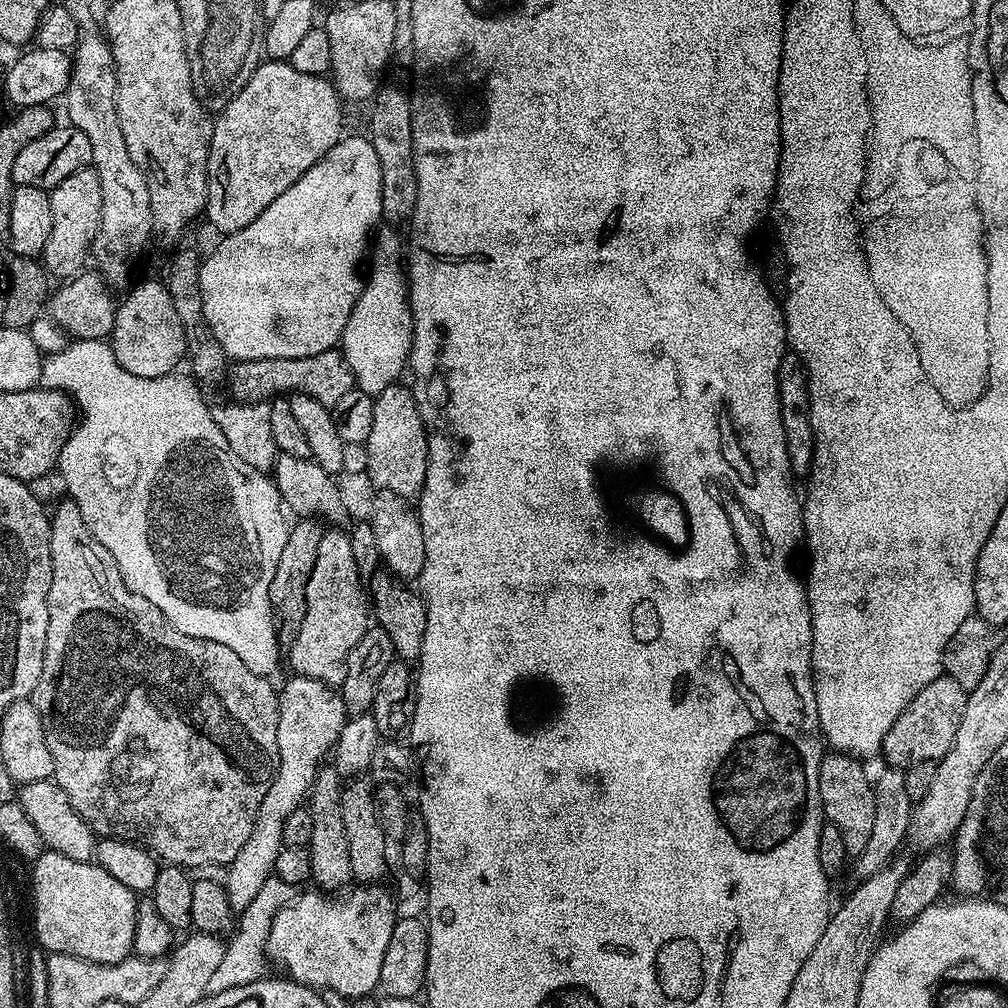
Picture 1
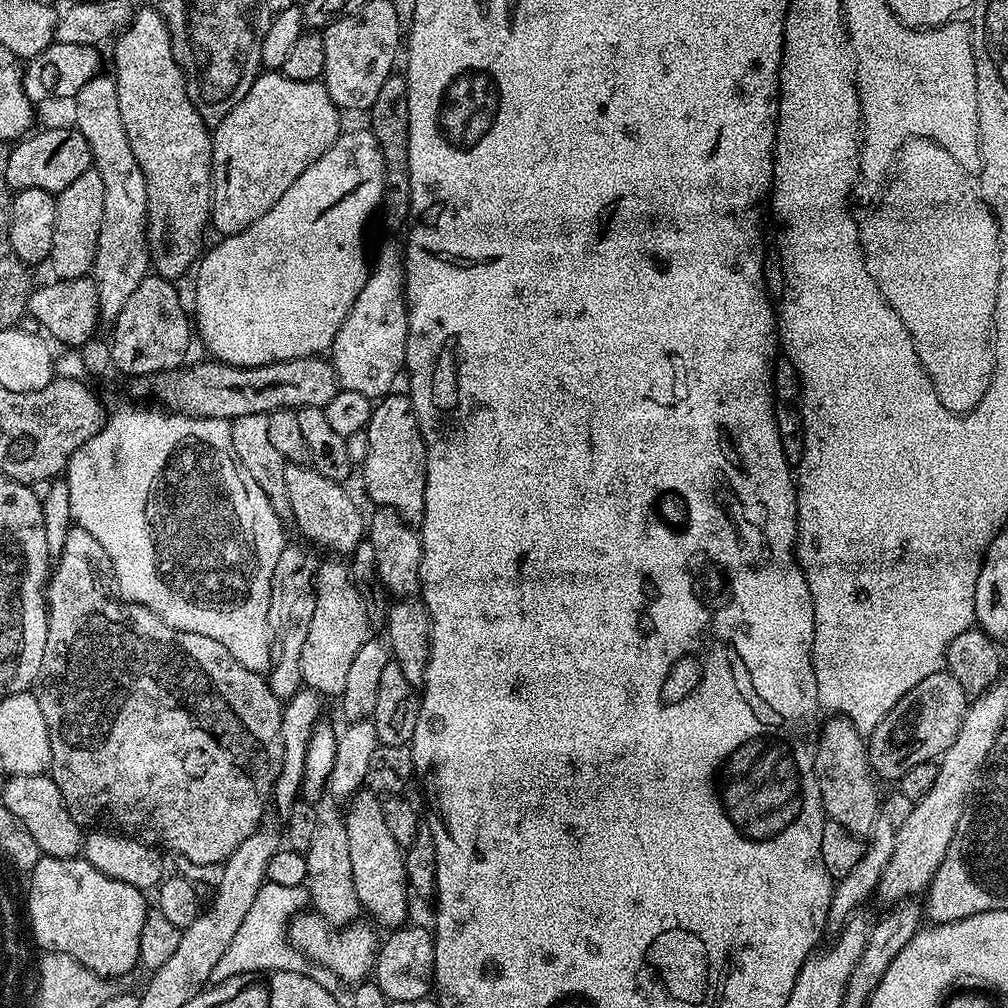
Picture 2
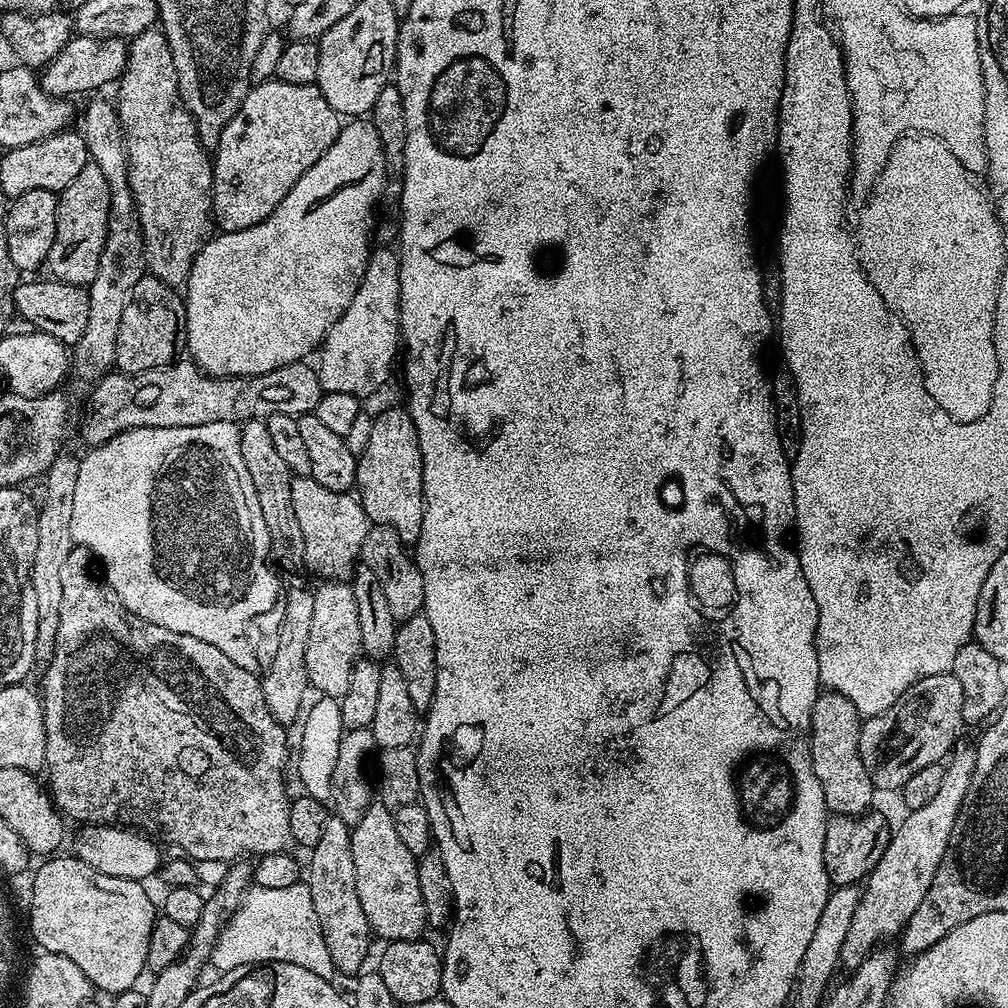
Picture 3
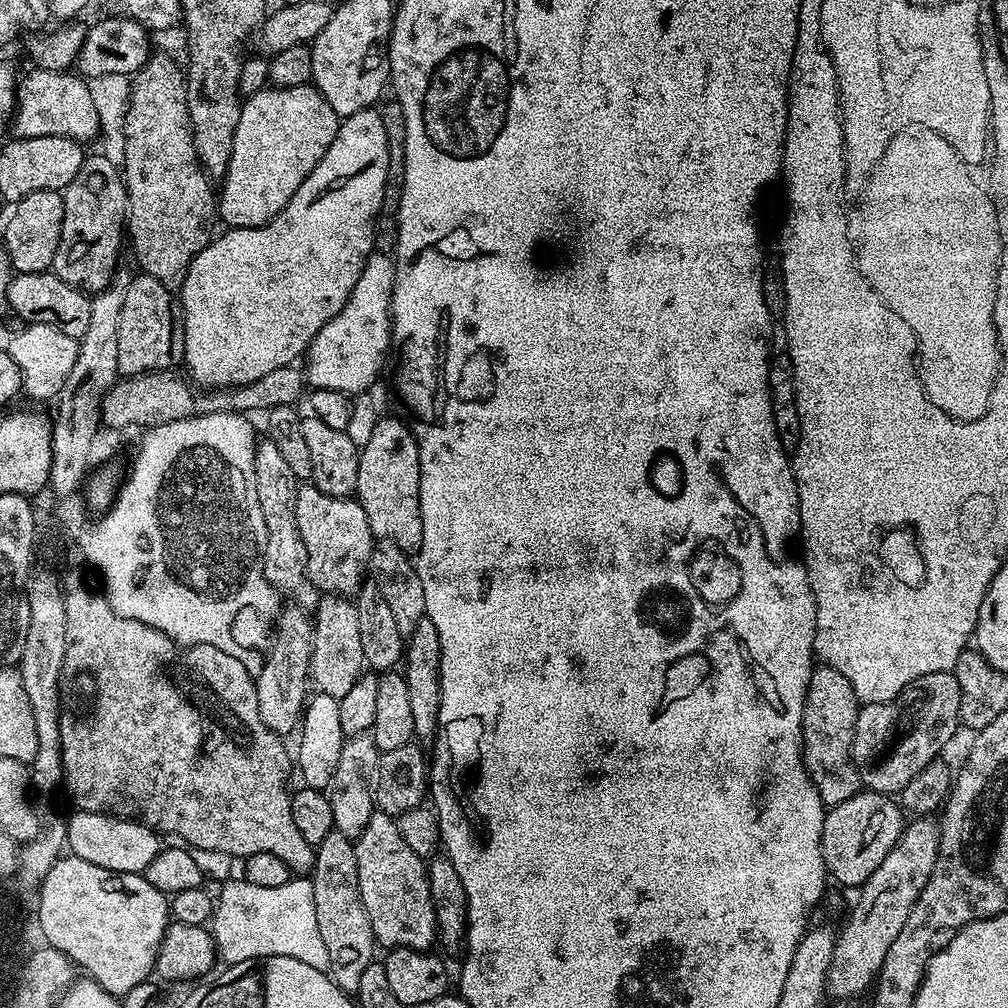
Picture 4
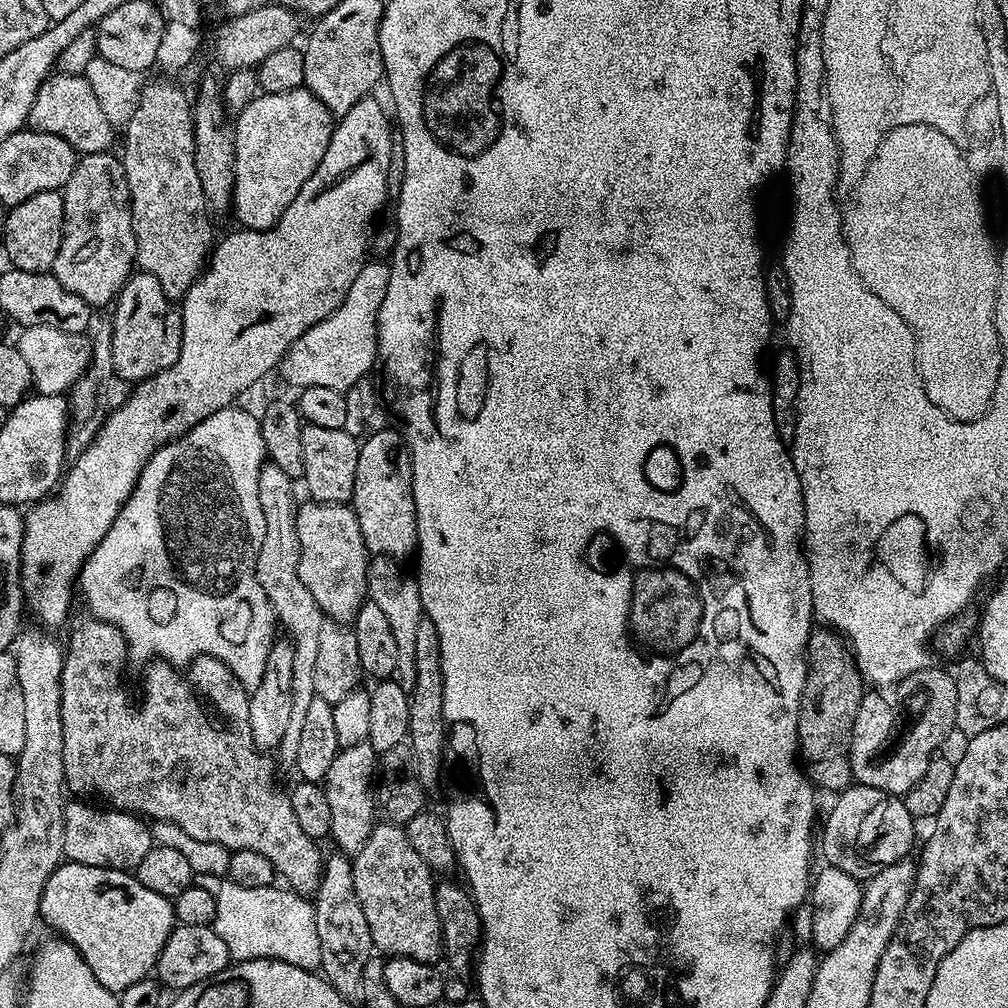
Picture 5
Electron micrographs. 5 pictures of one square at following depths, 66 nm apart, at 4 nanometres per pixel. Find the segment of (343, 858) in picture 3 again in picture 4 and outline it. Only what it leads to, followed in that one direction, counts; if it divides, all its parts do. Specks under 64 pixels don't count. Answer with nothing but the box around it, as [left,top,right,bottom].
[310,830,378,994]

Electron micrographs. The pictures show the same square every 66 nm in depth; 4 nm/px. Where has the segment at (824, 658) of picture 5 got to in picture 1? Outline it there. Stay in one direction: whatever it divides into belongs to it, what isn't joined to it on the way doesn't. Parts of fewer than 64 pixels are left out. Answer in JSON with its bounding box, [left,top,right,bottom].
[818,750,876,858]

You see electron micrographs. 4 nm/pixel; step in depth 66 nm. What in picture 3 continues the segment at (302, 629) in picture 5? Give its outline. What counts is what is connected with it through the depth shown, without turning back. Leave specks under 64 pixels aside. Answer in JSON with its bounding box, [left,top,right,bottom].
[240,421,304,568]

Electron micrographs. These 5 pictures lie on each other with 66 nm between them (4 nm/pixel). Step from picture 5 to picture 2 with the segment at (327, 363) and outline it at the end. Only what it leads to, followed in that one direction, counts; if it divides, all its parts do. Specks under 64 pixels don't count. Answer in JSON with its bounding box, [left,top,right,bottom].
[330,244,408,398]

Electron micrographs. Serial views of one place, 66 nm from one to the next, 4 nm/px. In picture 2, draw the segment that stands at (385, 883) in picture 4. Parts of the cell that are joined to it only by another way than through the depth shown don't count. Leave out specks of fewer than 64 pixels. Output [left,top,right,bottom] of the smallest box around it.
[344,790,408,930]

